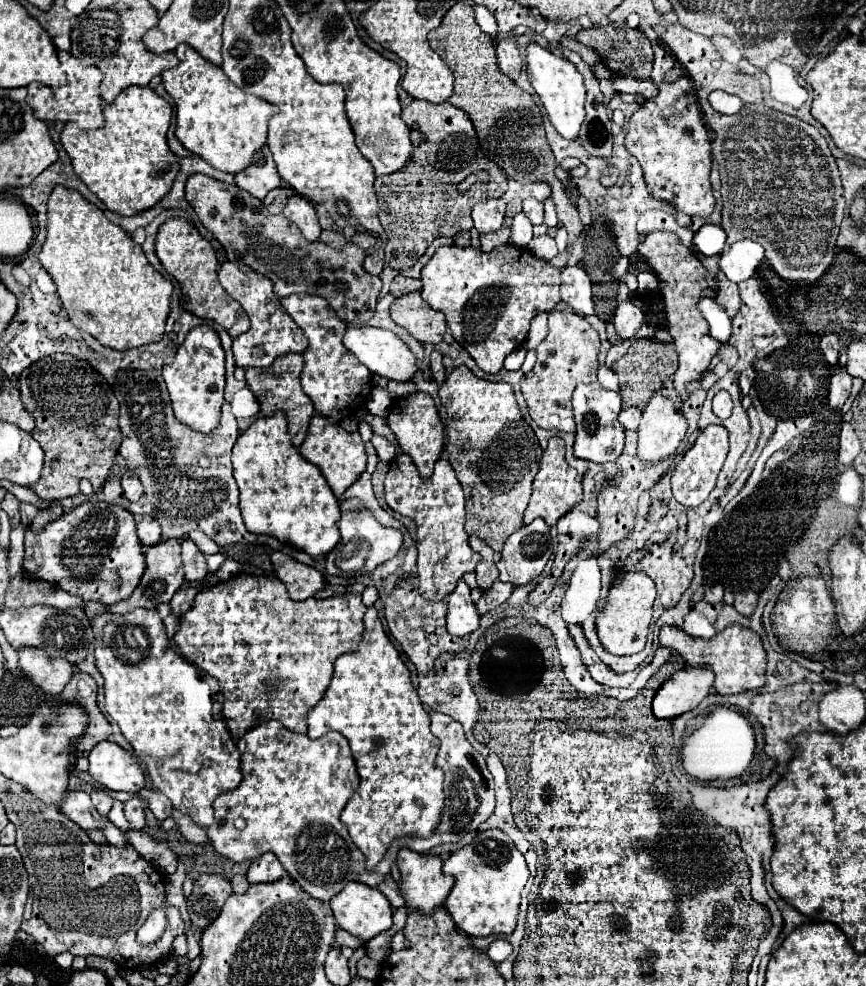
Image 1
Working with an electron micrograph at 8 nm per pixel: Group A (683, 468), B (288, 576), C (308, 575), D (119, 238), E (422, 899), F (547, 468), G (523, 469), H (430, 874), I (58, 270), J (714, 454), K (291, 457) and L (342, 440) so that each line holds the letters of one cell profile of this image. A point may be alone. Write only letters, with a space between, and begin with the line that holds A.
A J
B C
D I
E H
F
G
K
L

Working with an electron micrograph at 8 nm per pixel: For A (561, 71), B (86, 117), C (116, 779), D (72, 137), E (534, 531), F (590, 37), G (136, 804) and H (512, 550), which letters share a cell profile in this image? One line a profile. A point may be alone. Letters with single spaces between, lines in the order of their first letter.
A
B
C
D
E H
F
G

